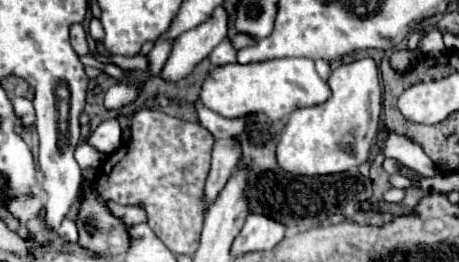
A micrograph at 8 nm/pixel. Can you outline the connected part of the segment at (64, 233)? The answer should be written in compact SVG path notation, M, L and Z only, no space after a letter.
M66 217L64 221L62 221L62 225L58 227L58 231L56 231L60 237L66 237L66 239L70 239L70 241L78 241L78 233L76 233L76 225L74 225L74 221L70 219L70 217Z

